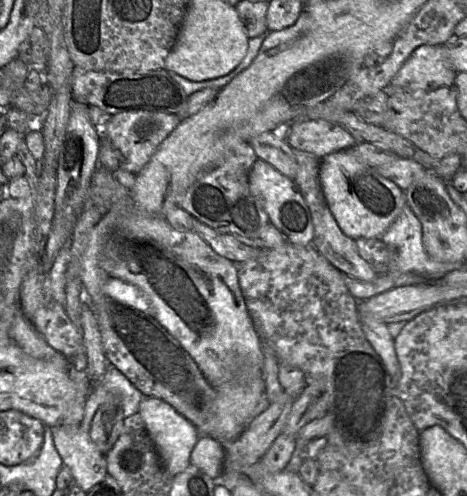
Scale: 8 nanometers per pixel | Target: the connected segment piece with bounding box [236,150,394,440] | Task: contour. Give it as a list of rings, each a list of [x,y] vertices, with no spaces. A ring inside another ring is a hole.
[[[294,150],[294,156],[298,171],[292,181],[307,203],[315,225],[312,245],[302,247],[287,241],[277,248],[261,249],[256,257],[236,263],[238,281],[254,328],[263,344],[270,346],[279,365],[285,363],[303,371],[306,384],[307,379],[321,380],[323,393],[329,397],[329,412],[335,416],[334,428],[346,439],[369,440],[386,402],[394,395],[393,380],[362,330],[357,308],[359,302],[347,289],[343,275],[371,282],[377,274],[360,256],[355,241],[342,232],[327,205],[319,180],[322,158],[300,150]]]

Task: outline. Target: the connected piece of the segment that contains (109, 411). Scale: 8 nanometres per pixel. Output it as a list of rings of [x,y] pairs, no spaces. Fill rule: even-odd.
[[[108,393],[98,408],[90,429],[91,439],[104,455],[117,441],[123,423],[124,412],[120,398],[116,394]]]

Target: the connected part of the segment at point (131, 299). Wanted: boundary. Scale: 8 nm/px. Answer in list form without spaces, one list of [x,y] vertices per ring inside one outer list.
[[[110,276],[104,286],[104,292],[121,307],[136,309],[154,317],[148,299],[137,286]]]

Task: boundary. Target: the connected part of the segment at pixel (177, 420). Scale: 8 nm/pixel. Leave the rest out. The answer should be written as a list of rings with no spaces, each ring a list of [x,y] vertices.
[[[144,398],[139,404],[138,414],[141,416],[167,472],[172,477],[183,472],[189,466],[191,453],[199,440],[199,432],[196,427],[170,404],[159,398]]]

